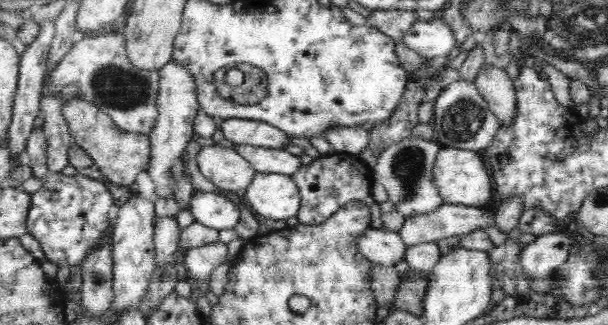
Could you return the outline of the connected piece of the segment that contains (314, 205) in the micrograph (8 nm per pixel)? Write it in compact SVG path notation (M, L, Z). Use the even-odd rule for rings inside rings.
M334 152L316 157L310 164L302 164L296 174L292 175L292 181L299 188L301 203L296 214L303 225L319 225L330 218L339 208L342 208L351 200L363 202L371 212L371 227L380 229L383 226L381 219L381 206L374 200L370 193L374 173L368 168L358 154Z

